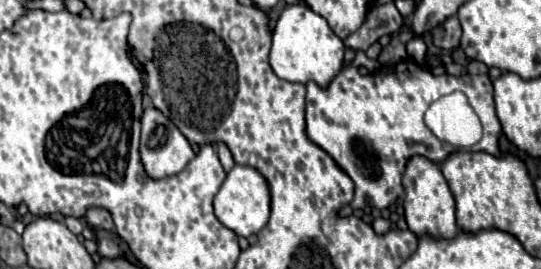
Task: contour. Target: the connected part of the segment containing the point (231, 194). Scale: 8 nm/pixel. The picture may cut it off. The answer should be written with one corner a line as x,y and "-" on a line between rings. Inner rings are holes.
234,165
226,181
222,183
218,195
214,197
214,213
236,235
250,237
258,233
268,223
270,217
270,191
264,175
260,175
260,171
256,171
254,167

